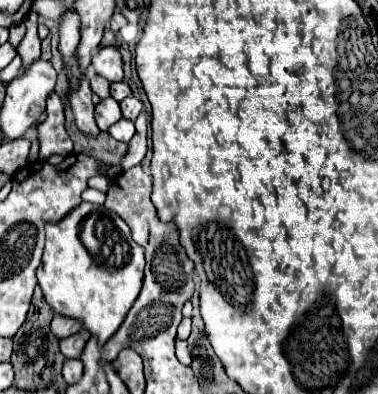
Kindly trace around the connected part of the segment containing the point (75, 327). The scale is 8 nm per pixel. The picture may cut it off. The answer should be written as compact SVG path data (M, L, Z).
M55 314L53 320L51 320L51 332L53 332L59 340L63 340L63 338L67 338L67 336L73 336L73 334L77 334L79 330L81 330L81 322L79 322L79 320L63 318L63 316L59 316L59 314Z

